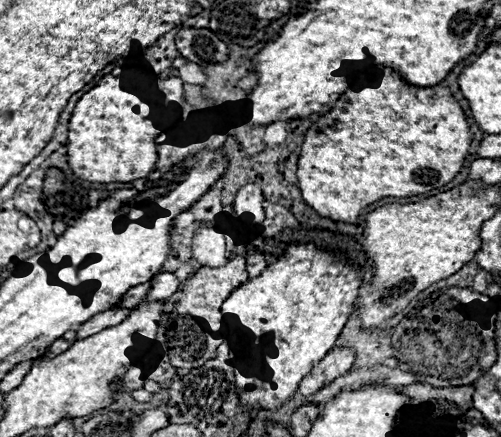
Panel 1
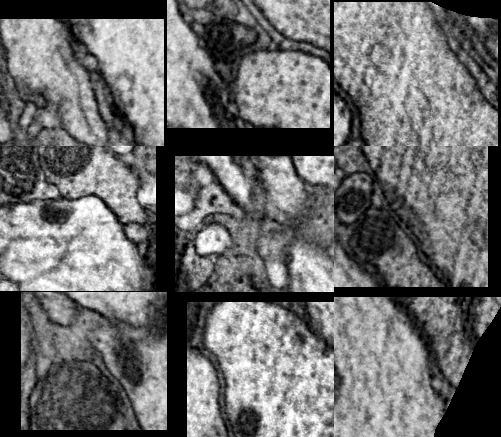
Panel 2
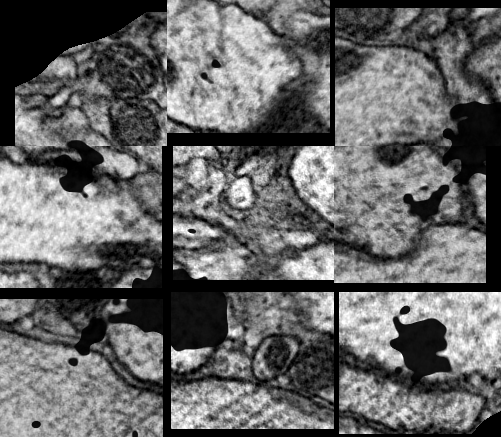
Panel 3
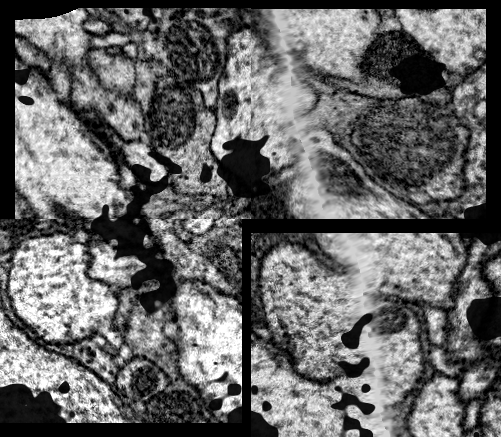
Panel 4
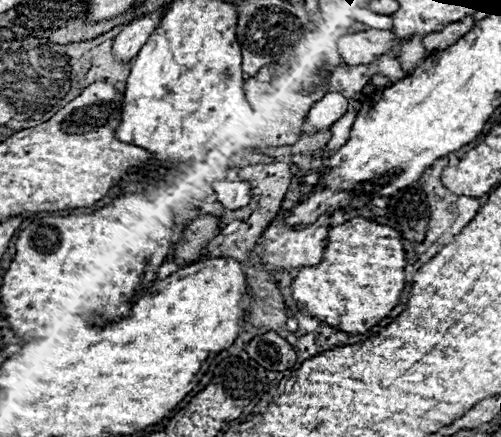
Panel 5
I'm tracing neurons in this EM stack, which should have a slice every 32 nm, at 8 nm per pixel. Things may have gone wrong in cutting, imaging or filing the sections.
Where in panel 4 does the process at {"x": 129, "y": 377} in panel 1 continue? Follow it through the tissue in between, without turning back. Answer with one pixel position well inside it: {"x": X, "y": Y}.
{"x": 120, "y": 73}

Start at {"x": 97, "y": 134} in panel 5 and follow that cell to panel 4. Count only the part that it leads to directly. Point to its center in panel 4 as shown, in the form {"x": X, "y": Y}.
{"x": 371, "y": 243}

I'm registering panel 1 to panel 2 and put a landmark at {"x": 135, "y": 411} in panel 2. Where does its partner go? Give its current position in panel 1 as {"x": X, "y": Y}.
{"x": 440, "y": 279}

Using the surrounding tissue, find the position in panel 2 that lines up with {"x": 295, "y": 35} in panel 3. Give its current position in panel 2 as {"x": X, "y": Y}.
{"x": 108, "y": 325}

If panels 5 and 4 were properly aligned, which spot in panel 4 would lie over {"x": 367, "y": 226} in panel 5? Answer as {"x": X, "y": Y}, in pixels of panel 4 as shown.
{"x": 47, "y": 240}

